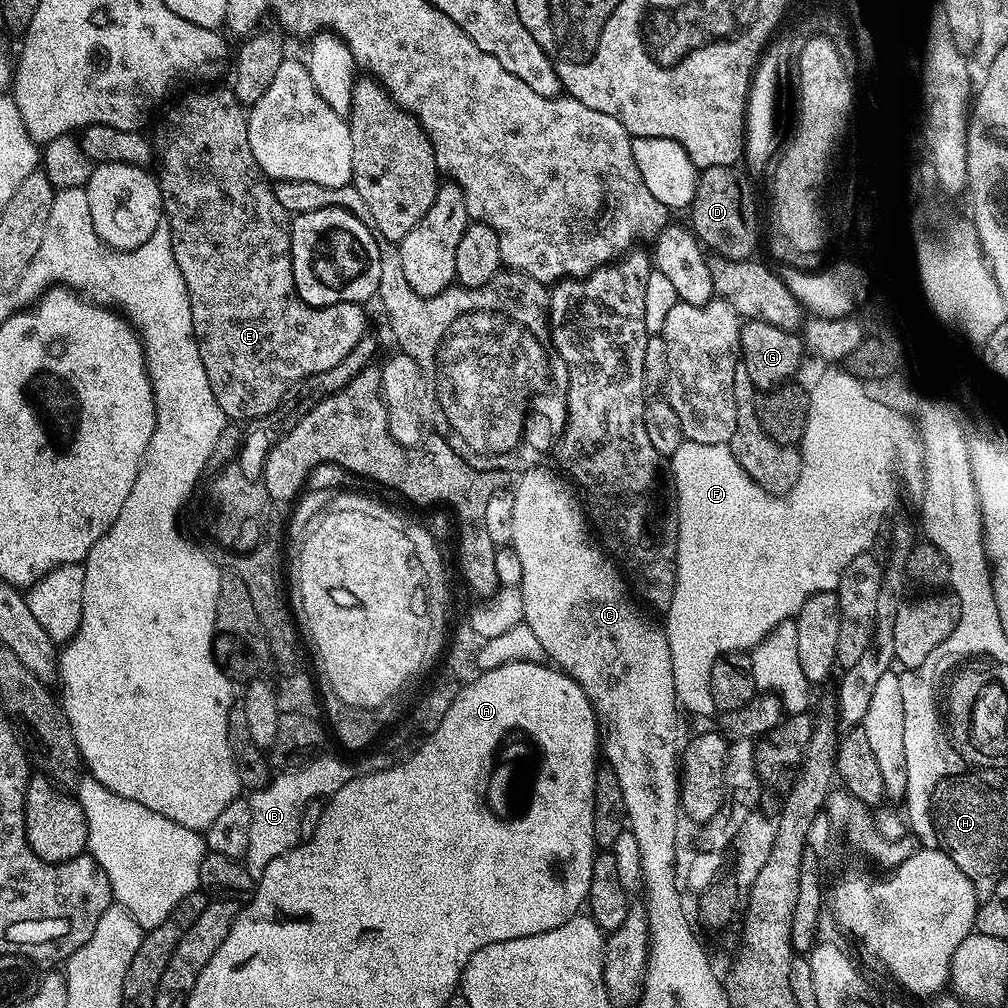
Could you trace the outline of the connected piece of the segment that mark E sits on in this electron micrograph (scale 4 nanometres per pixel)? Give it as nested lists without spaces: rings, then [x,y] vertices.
[[[212,86],[207,90],[196,90],[193,96],[185,98],[181,104],[176,104],[168,112],[168,117],[160,124],[160,129],[156,132],[156,140],[154,136],[154,152],[158,157],[158,164],[160,160],[161,172],[158,172],[158,183],[160,185],[160,202],[162,205],[163,219],[170,226],[170,234],[172,235],[172,245],[174,246],[174,262],[178,262],[178,270],[182,270],[182,278],[186,282],[186,290],[190,298],[190,314],[192,315],[192,329],[196,335],[198,342],[198,354],[202,358],[202,366],[206,366],[206,378],[210,378],[210,390],[214,390],[214,398],[218,398],[218,406],[222,406],[225,417],[232,422],[251,422],[260,419],[261,416],[268,416],[270,413],[276,411],[279,404],[285,403],[286,397],[284,395],[291,393],[300,383],[306,378],[310,378],[314,374],[322,374],[326,370],[330,370],[334,366],[338,366],[338,362],[342,362],[342,358],[346,358],[346,354],[350,354],[350,350],[354,350],[354,346],[358,346],[358,342],[363,338],[364,333],[369,331],[370,324],[368,324],[368,316],[363,311],[365,310],[359,304],[335,304],[334,306],[326,306],[325,308],[312,308],[306,302],[302,302],[302,298],[296,293],[294,286],[294,270],[292,269],[292,222],[290,214],[282,206],[282,202],[278,202],[278,198],[272,193],[272,187],[269,181],[265,179],[260,171],[260,167],[256,165],[256,160],[252,156],[250,150],[250,138],[248,137],[248,118],[246,115],[245,105],[241,104],[240,100],[231,87],[216,88],[220,86]]]

